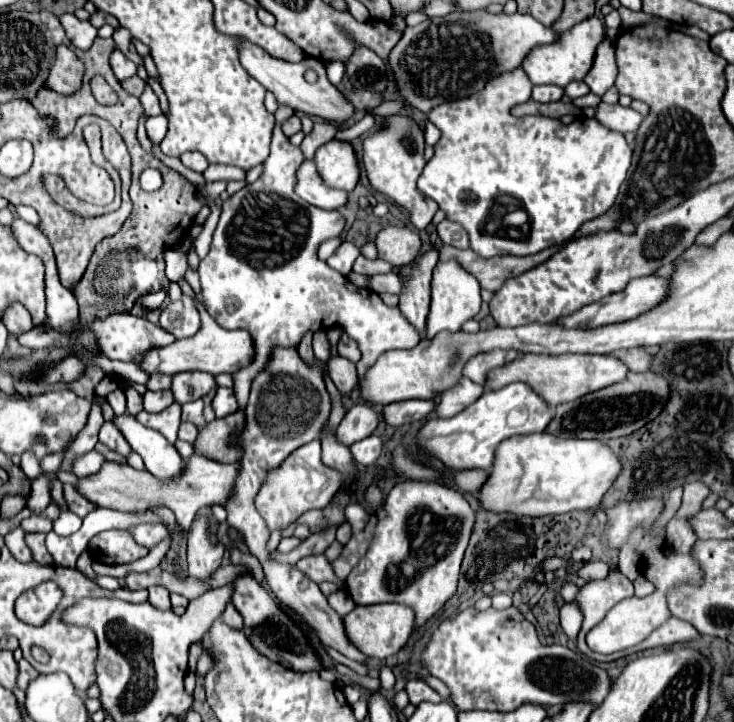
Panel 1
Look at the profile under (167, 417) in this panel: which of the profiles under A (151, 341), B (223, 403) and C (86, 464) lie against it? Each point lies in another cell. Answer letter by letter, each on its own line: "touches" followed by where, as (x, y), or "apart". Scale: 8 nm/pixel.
A: apart
B: apart
C: apart

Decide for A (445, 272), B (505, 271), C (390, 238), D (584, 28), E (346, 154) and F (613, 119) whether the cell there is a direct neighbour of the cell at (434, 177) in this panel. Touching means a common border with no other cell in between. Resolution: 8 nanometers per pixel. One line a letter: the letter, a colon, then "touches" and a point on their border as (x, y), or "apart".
A: apart
B: touches (511, 254)
C: apart
D: touches (526, 75)
E: apart
F: touches (607, 127)

